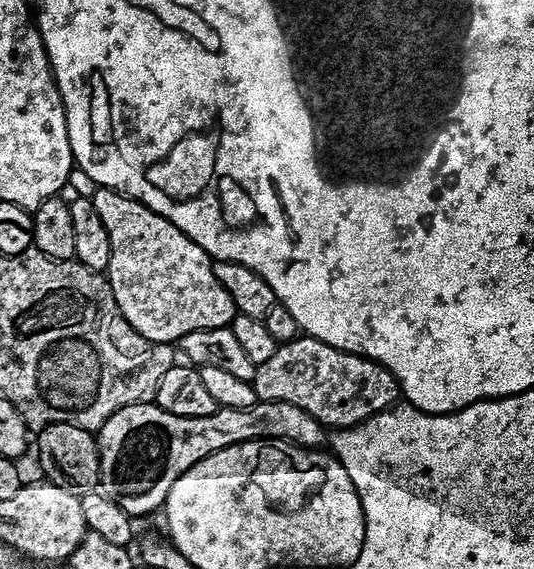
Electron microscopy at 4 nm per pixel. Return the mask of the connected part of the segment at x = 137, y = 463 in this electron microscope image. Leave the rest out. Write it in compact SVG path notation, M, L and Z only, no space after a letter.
M272 400L252 404L252 408L224 408L219 406L212 416L172 416L172 412L164 412L154 402L137 402L131 406L120 408L103 426L96 431L98 439L98 455L100 456L100 489L108 495L124 512L131 516L150 514L154 509L161 507L166 501L172 484L188 468L192 468L200 460L212 456L212 452L220 452L220 448L228 448L232 444L245 442L261 442L263 440L281 440L290 442L294 446L318 448L327 441L328 430L316 416L308 416L304 408L296 408L296 404L288 404L284 400Z

